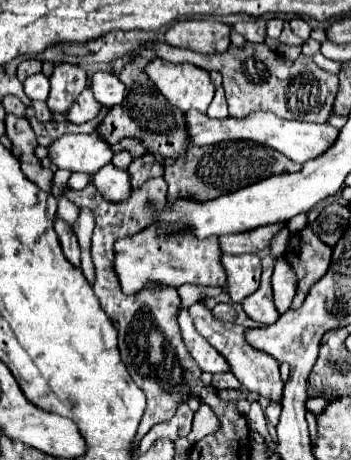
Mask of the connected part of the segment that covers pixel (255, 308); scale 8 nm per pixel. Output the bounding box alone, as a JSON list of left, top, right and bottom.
[243,256,279,324]

